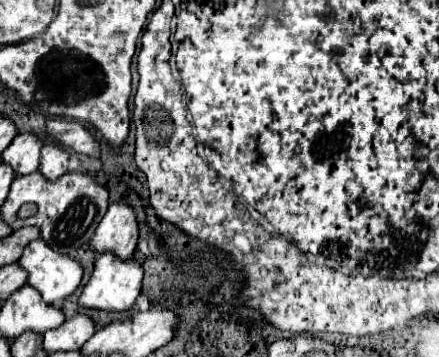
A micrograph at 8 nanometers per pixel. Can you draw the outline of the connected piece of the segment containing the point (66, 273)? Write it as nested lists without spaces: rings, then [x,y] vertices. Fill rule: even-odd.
[[[42,239],[32,241],[18,263],[28,273],[26,283],[34,287],[48,305],[60,305],[76,291],[82,279],[80,263],[68,255],[52,251]]]

